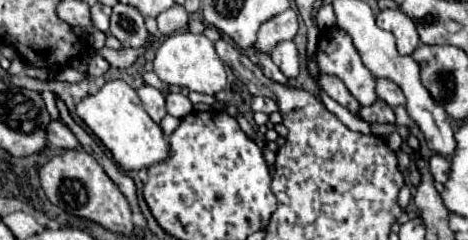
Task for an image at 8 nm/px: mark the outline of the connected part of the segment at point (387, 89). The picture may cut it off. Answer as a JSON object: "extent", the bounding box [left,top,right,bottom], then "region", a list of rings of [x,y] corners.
{"extent":[376,78,404,108],"region":[[[376,78],[376,94],[384,102],[388,102],[392,108],[404,104],[404,94],[402,94],[400,86],[388,78]]]}

